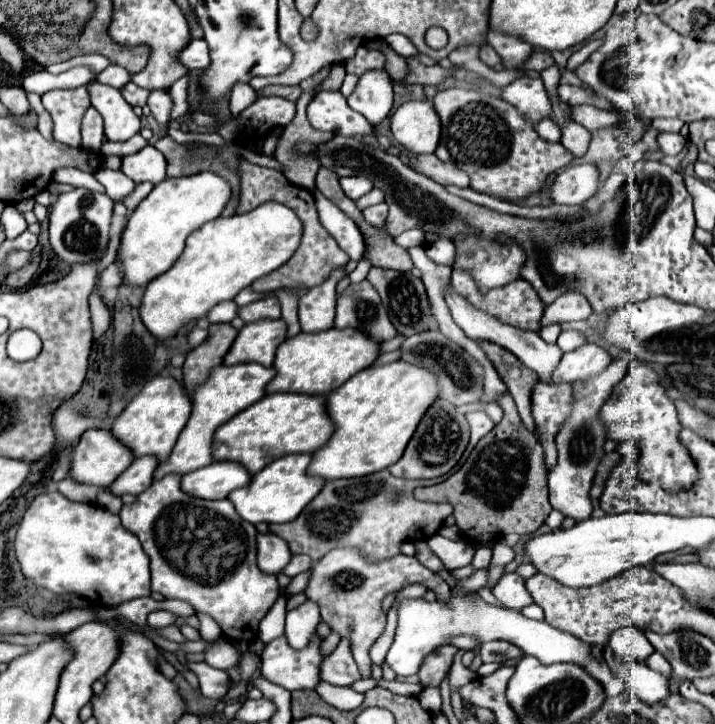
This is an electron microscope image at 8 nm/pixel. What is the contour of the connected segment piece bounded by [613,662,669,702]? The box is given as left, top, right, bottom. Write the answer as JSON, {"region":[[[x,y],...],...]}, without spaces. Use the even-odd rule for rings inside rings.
{"region":[[[613,662],[613,666],[617,666],[617,674],[625,678],[625,684],[629,686],[629,690],[637,694],[643,702],[659,702],[661,698],[669,696],[667,678],[653,672],[645,664],[633,664],[633,666],[623,664],[619,668],[619,664]]]}

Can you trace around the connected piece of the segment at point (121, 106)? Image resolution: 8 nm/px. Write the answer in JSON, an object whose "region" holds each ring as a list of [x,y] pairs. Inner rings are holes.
{"region":[[[93,82],[89,84],[91,106],[105,120],[105,136],[113,142],[123,142],[141,130],[139,116],[133,112],[131,104],[125,102],[117,88]]]}

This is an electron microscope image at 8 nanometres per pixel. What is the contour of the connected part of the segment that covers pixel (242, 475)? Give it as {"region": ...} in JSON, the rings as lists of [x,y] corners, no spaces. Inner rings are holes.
{"region":[[[223,460],[185,474],[181,488],[187,494],[193,494],[195,498],[223,500],[229,496],[229,492],[249,484],[251,478],[253,476],[243,464],[239,466],[237,462]]]}

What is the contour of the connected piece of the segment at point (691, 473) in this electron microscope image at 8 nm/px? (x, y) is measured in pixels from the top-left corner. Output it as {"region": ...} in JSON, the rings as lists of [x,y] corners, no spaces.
{"region":[[[635,358],[631,360],[625,378],[615,384],[611,396],[603,400],[599,420],[607,430],[607,440],[637,442],[639,460],[631,468],[637,480],[657,484],[667,494],[691,490],[699,480],[697,464],[679,440],[679,432],[683,430],[683,426],[679,422],[677,408],[667,396],[667,388],[661,384],[661,376],[649,364],[643,364]]]}

